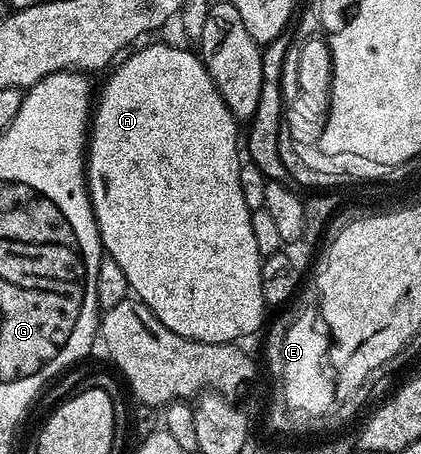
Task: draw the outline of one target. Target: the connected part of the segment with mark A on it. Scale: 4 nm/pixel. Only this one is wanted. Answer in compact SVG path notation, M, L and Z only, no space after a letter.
M152 43L149 47L139 47L128 53L133 55L125 54L107 72L108 80L105 81L101 91L99 88L98 98L95 100L94 110L90 116L86 148L88 196L94 209L103 254L107 258L118 261L118 269L126 273L129 292L147 305L154 313L154 317L158 317L158 321L166 325L166 329L187 339L203 343L244 341L240 339L254 334L260 326L265 326L266 304L262 297L262 269L260 268L262 256L258 253L258 245L254 241L254 229L250 225L252 210L248 208L242 197L242 181L238 181L242 162L242 147L241 144L240 147L236 144L238 121L232 116L230 109L226 109L226 101L222 101L222 93L218 93L210 73L204 68L204 62L195 50L187 51L186 48L175 47L172 43Z

